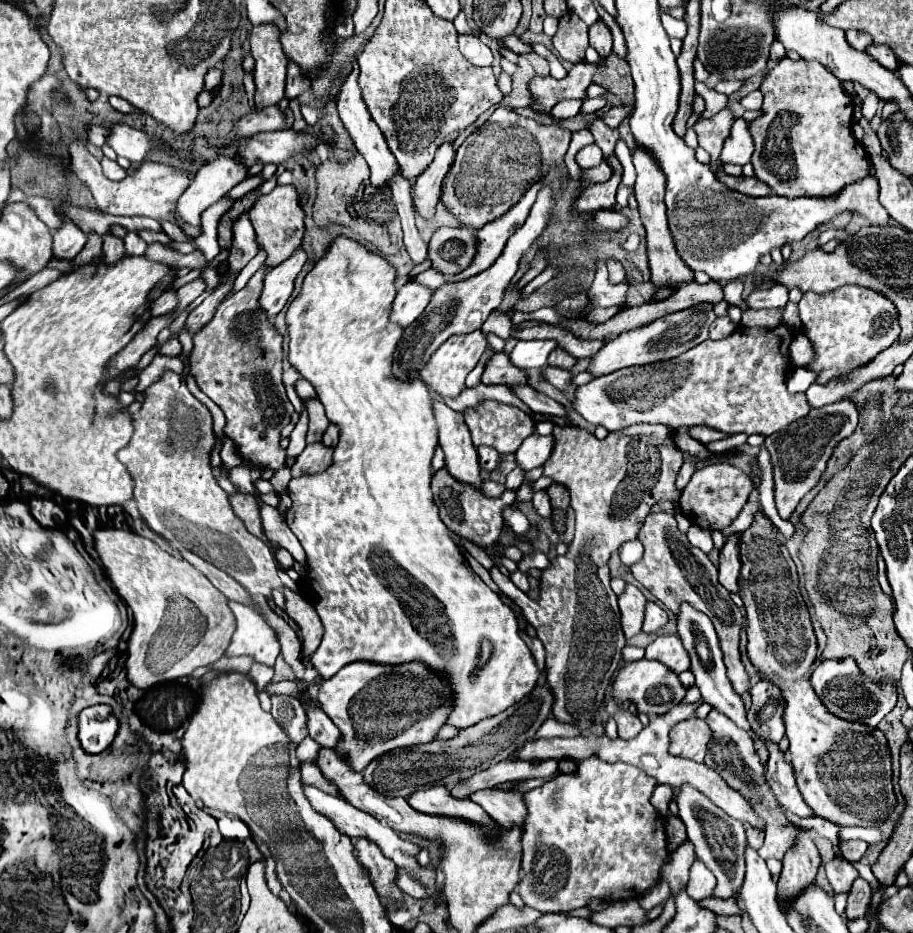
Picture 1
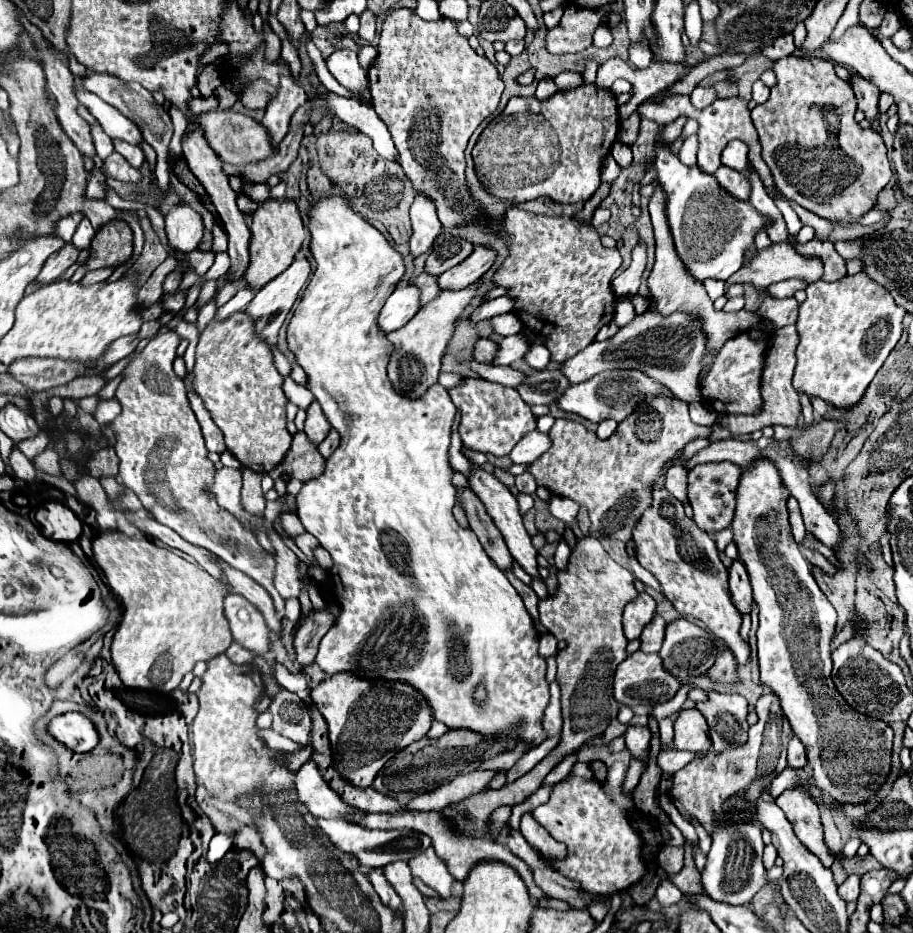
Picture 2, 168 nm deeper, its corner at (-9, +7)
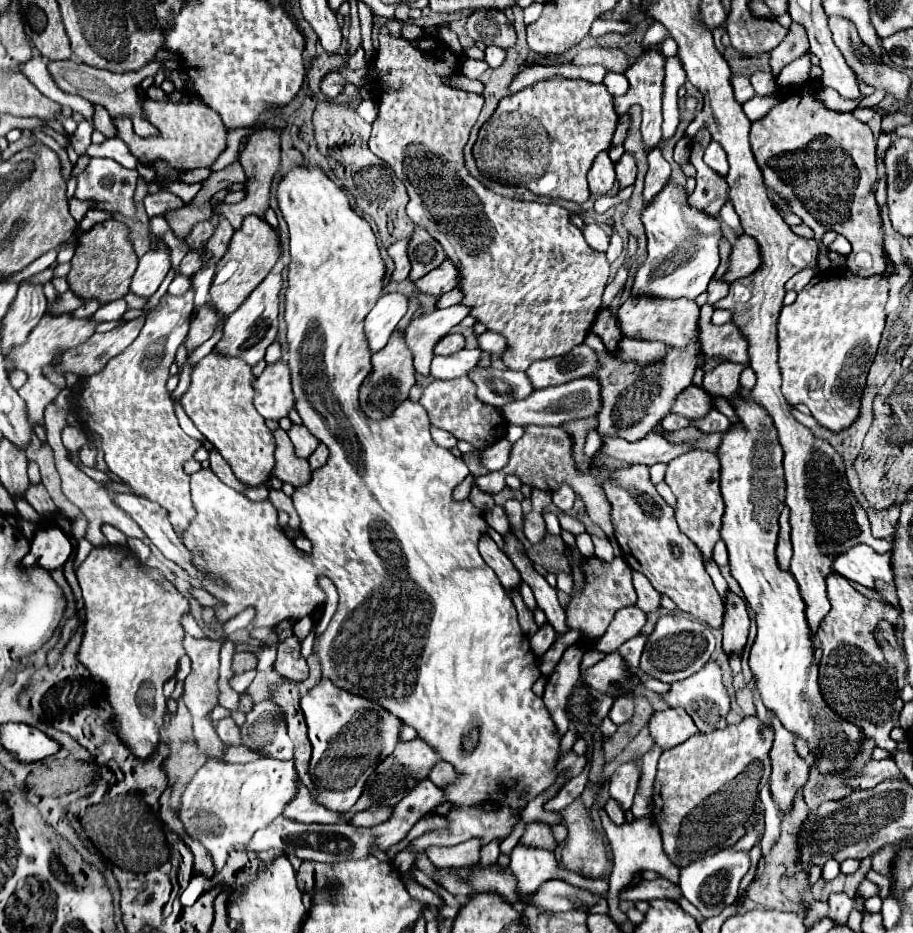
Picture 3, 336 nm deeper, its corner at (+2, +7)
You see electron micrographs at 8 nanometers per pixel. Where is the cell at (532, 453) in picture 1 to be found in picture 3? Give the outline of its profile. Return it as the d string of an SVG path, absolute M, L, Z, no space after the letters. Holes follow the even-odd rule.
M500 438L498 442L494 442L494 446L486 446L486 450L482 450L480 454L480 464L488 470L488 472L494 472L494 470L502 470L508 462L508 456L510 456L510 442Z

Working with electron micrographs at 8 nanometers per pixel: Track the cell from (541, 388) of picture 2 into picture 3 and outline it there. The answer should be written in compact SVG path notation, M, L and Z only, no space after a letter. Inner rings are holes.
M476 366L474 370L470 370L468 378L476 386L478 400L490 406L504 406L512 400L522 400L532 392L532 386L524 372Z

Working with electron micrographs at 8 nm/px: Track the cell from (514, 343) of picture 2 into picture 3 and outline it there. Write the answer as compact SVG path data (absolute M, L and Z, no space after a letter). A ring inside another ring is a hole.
M480 348L476 350L460 350L452 356L434 356L430 376L434 380L452 380L458 376L466 376L480 360Z

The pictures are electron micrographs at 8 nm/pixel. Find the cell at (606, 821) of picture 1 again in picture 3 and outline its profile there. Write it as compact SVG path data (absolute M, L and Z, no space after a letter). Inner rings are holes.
M576 800L564 812L564 824L568 826L568 840L562 848L562 860L572 872L586 872L592 878L602 876L610 866L602 836L596 834L590 816L586 814L582 800Z

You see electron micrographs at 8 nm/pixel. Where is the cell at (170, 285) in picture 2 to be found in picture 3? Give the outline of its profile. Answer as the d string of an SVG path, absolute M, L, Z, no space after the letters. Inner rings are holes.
M158 240L158 250L150 250L140 258L138 270L132 278L130 292L142 298L150 298L170 270L170 248Z

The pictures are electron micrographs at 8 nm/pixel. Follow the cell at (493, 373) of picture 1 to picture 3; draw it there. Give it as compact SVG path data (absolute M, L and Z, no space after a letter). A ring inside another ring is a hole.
M448 334L448 336L444 336L444 338L436 344L434 354L450 356L450 354L460 352L462 348L464 348L464 336L462 336L462 334Z

